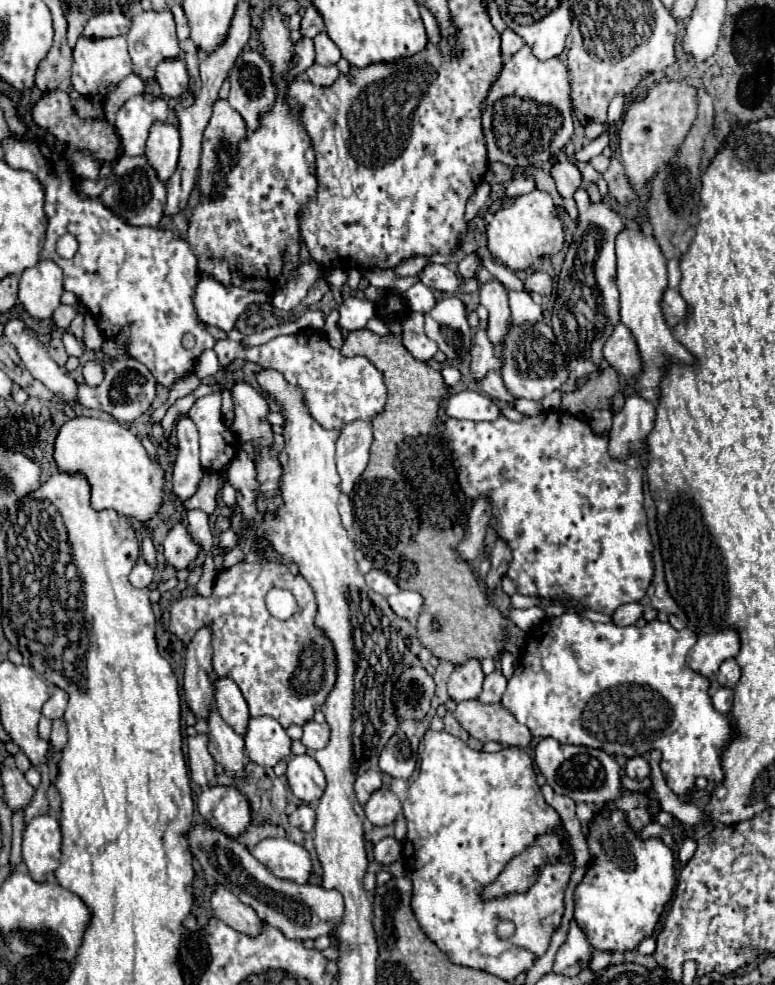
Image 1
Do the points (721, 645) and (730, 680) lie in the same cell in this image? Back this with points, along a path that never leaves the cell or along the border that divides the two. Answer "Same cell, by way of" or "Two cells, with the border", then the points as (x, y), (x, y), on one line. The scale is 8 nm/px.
Two cells, with the border (716, 678), (719, 668), (722, 666), (722, 663), (724, 663), (724, 661), (727, 661), (728, 659), (735, 658)

